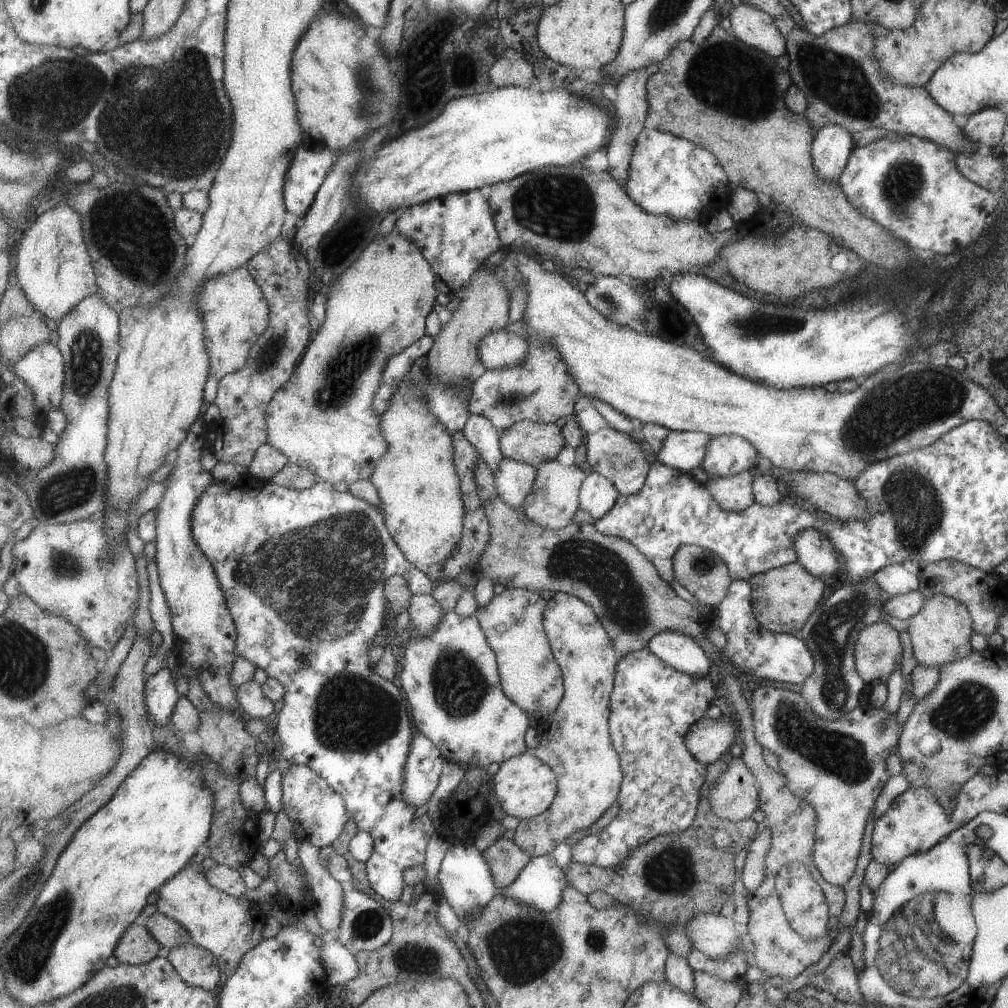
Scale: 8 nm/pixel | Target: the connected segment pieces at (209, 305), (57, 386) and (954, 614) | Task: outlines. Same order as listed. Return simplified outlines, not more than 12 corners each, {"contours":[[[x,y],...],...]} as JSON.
{"contours":[[[245,266],[211,279],[199,305],[210,376],[241,370],[270,327]],[[52,342],[17,364],[33,393],[35,426],[64,399],[66,362]],[[932,594],[908,618],[913,656],[940,667],[970,655],[970,611]]]}

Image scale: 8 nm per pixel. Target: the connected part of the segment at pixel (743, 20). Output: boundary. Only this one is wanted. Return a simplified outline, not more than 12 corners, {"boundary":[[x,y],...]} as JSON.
{"boundary":[[741,2],[731,32],[776,59],[786,43],[769,15]]}

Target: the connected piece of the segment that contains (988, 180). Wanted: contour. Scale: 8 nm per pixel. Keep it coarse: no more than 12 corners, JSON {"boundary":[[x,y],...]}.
{"boundary":[[986,151],[957,153],[967,180],[999,190],[1003,168]]}

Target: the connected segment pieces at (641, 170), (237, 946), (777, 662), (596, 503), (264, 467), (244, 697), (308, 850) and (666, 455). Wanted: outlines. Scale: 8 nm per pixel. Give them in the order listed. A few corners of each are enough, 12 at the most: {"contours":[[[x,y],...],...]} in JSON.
{"contours":[[[642,130],[625,189],[645,212],[701,220],[734,191],[712,152]],[[197,859],[158,888],[158,912],[217,957],[224,984],[269,915],[212,885]],[[734,580],[715,609],[725,658],[757,678],[801,684],[807,644],[769,632],[749,581]],[[591,473],[581,506],[597,522],[615,506],[619,489]],[[269,443],[258,448],[248,474],[270,481],[289,463]],[[254,679],[238,689],[247,718],[271,719],[280,708]],[[301,842],[316,918],[337,932],[347,884],[330,874],[320,847]],[[670,431],[656,458],[691,473],[702,466],[712,438]]]}

